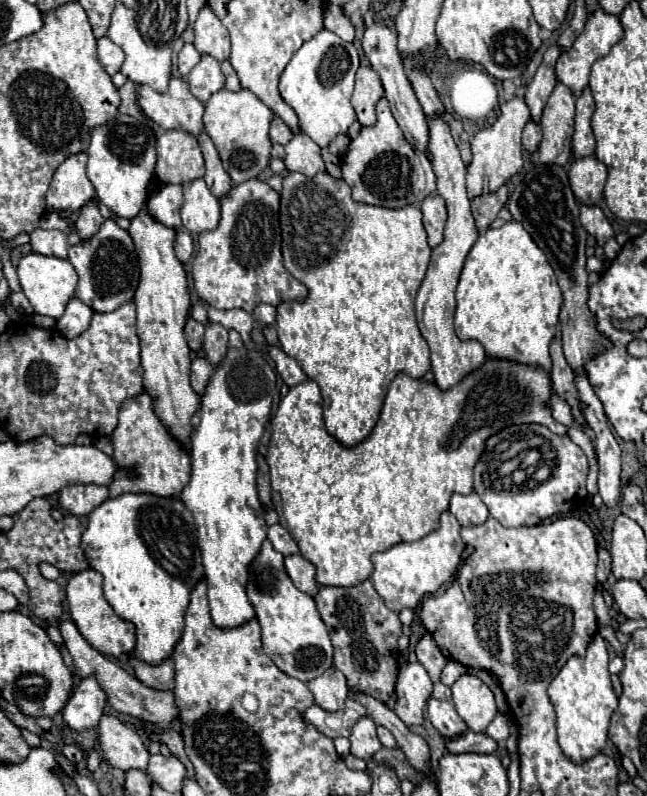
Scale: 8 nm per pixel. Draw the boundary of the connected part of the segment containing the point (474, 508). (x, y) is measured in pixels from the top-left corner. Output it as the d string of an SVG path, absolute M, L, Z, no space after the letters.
M455 493L451 497L449 511L457 517L459 525L463 527L477 527L489 519L489 511L477 493L469 493L469 495Z

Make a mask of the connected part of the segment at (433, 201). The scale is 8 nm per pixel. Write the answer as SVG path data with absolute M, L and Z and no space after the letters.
M433 193L431 197L423 199L421 211L423 211L423 227L429 237L427 243L433 249L443 243L443 233L445 233L445 223L447 223L447 205L443 197Z

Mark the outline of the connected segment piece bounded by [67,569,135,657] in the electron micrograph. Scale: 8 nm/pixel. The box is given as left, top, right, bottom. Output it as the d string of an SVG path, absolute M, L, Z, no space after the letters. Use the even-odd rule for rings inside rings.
M87 569L75 573L67 583L67 601L69 613L75 621L79 633L89 641L89 645L99 651L101 655L119 657L121 653L131 653L135 647L135 627L123 619L119 619L107 599L103 597L103 575L95 569Z

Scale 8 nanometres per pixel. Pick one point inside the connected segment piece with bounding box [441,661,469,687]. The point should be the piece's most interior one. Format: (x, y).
(453, 670)

